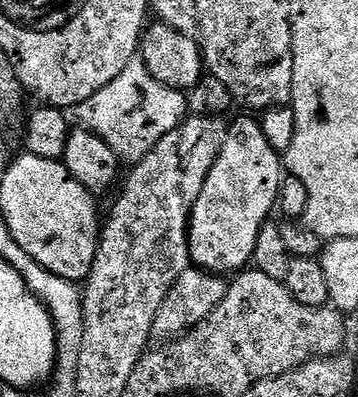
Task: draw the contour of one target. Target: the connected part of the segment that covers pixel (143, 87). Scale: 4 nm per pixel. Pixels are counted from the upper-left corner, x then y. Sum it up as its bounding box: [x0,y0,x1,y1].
[77,65,189,161]

